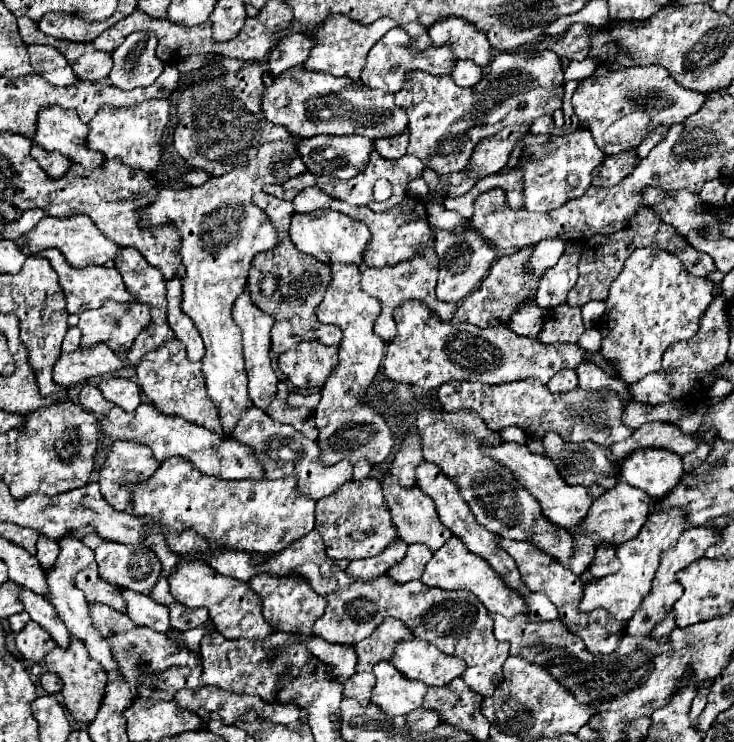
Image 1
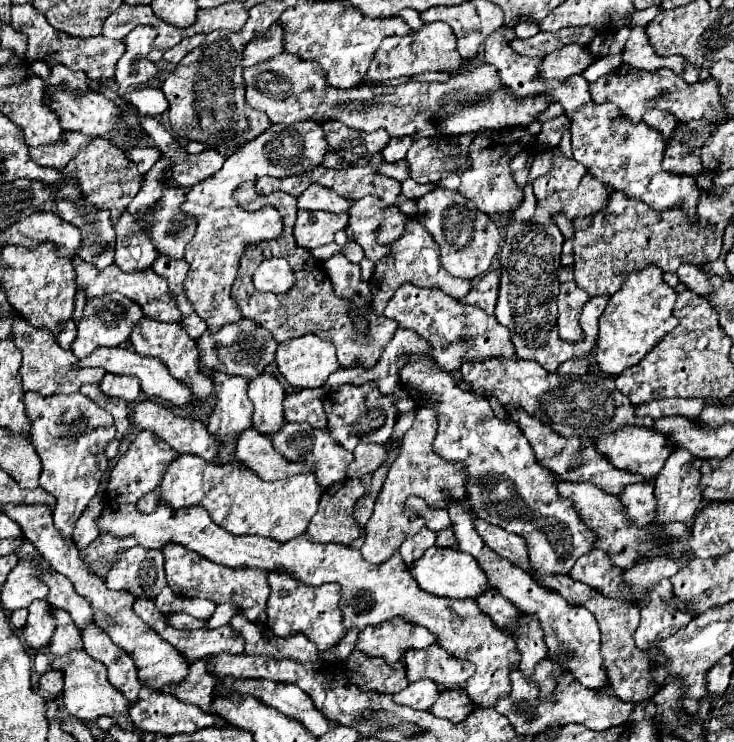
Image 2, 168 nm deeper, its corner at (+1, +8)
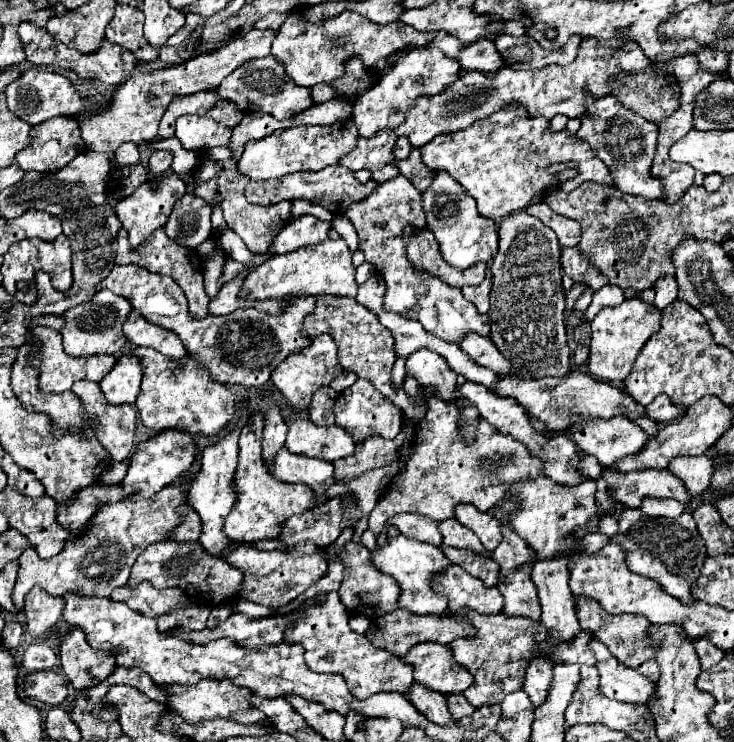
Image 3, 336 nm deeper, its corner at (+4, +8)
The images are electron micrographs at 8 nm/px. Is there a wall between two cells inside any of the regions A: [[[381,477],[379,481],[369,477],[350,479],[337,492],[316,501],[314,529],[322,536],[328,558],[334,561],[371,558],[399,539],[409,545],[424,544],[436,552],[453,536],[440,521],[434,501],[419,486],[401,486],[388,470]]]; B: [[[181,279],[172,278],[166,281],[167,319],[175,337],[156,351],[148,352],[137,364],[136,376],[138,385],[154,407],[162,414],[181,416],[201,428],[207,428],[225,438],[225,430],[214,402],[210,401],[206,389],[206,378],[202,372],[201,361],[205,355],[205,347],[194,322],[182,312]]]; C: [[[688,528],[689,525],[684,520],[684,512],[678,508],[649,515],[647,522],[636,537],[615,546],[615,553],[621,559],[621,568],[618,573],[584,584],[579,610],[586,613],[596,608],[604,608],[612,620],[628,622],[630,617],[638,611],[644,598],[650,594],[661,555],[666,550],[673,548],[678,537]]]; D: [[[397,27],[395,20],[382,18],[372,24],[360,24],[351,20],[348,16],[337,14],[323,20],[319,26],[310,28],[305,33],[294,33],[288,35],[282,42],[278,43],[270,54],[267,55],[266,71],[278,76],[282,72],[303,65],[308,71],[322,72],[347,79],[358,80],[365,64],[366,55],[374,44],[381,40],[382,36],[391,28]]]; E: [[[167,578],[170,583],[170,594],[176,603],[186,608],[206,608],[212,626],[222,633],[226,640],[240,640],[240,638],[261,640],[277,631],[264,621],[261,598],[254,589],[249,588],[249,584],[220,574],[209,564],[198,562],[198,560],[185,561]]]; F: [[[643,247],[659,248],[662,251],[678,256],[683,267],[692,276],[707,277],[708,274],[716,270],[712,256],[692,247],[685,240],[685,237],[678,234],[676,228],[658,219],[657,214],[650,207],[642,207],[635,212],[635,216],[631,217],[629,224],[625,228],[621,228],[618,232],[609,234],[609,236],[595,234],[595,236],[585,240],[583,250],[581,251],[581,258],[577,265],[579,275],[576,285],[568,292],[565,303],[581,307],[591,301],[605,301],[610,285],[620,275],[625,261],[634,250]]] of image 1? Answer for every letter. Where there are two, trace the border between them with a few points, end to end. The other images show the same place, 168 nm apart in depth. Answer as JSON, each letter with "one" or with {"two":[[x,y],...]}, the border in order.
{"A":{"two":[[379,480],[385,504],[389,509],[391,522],[397,530],[399,538]]},"B":{"two":[[174,337],[184,347],[186,356],[189,359],[200,362]]},"C":"one","D":{"two":[[304,34],[311,36],[314,39],[314,44],[303,64]]},"E":"one","F":"one"}

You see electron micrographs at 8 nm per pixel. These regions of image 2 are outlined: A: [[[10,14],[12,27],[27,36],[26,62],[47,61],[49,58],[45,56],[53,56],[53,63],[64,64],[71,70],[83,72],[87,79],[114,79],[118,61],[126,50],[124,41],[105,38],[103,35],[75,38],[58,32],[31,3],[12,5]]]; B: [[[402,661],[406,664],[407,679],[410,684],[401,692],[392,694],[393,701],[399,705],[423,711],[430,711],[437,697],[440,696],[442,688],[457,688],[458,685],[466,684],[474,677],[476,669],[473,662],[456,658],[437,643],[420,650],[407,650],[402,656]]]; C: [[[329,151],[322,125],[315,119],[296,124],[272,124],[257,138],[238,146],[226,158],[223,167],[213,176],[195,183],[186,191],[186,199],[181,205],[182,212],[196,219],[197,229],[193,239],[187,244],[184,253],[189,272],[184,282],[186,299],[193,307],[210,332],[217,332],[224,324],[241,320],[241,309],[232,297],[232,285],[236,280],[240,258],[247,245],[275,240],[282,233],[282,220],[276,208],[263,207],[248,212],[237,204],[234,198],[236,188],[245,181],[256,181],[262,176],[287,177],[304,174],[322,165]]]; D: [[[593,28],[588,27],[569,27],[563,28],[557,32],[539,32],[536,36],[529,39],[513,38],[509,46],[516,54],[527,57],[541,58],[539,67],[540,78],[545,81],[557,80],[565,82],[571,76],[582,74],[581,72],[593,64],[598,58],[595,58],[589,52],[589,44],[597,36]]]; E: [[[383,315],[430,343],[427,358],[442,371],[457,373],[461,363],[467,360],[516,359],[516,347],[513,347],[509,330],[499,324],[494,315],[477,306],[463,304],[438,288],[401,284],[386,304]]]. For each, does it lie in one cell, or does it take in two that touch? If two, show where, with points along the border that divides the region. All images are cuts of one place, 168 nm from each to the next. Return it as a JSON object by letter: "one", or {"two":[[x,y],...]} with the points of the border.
{"A":"one","B":{"two":[[410,683],[417,679],[427,678],[432,679],[441,688]]},"C":"one","D":{"two":[[587,45],[576,42],[568,43],[541,58]]},"E":"one"}

